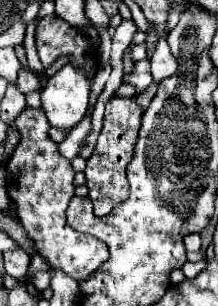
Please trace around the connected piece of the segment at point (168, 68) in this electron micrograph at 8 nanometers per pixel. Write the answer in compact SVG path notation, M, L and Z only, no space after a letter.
M161 36L157 42L157 50L151 56L151 74L155 82L161 82L163 78L169 78L171 74L177 72L177 64L175 58L169 52L169 44L167 44L167 36Z

